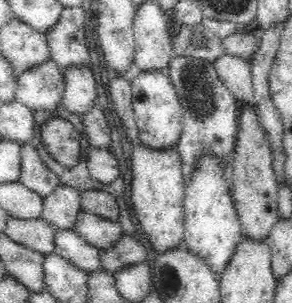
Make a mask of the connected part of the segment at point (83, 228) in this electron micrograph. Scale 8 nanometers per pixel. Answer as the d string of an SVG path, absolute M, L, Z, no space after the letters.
M82 209L77 211L72 229L98 249L111 246L123 233L120 221L110 221Z

